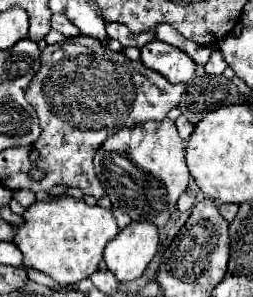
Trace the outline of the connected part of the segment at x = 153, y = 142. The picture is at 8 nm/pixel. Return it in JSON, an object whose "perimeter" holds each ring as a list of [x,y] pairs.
{"perimeter":[[[170,119],[148,121],[148,129],[146,129],[146,125],[122,129],[118,133],[118,137],[110,137],[98,149],[98,155],[94,157],[94,167],[96,167],[96,175],[102,183],[102,187],[108,191],[106,195],[110,197],[112,207],[128,211],[134,221],[150,219],[158,227],[164,227],[166,221],[170,219],[170,215],[176,211],[178,197],[186,191],[186,185],[190,179],[186,159],[184,159],[184,143],[178,137],[174,121],[170,121]]]}

